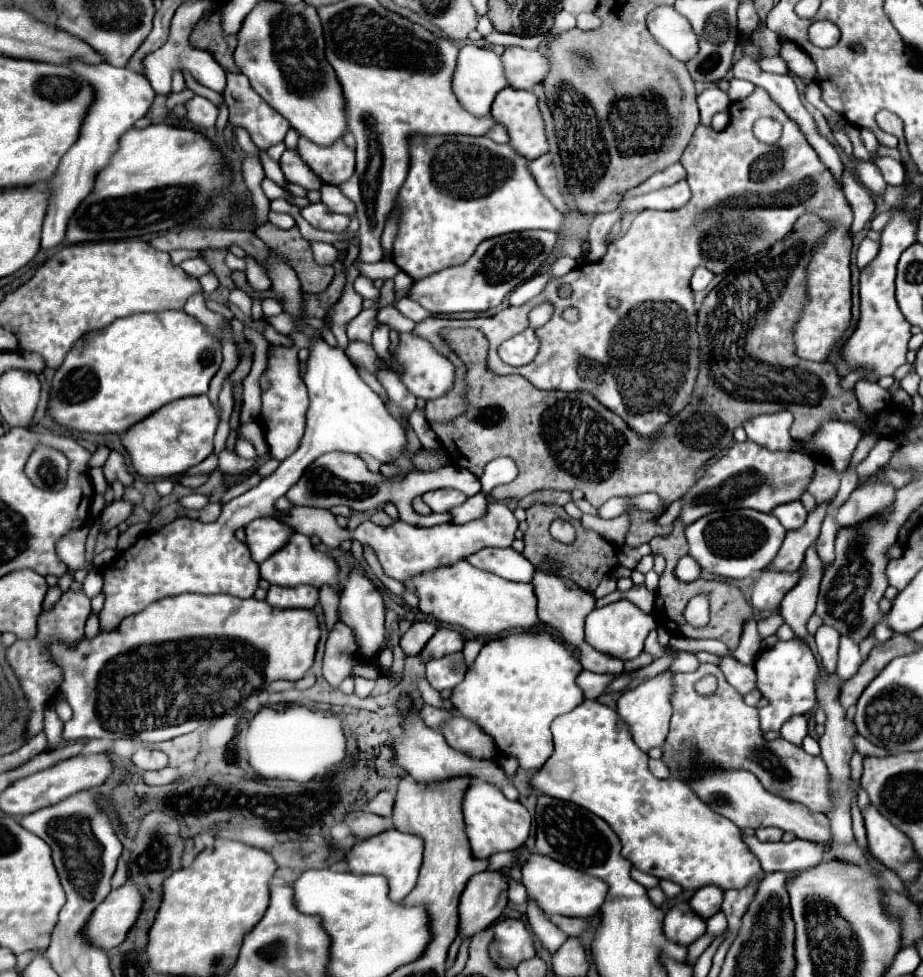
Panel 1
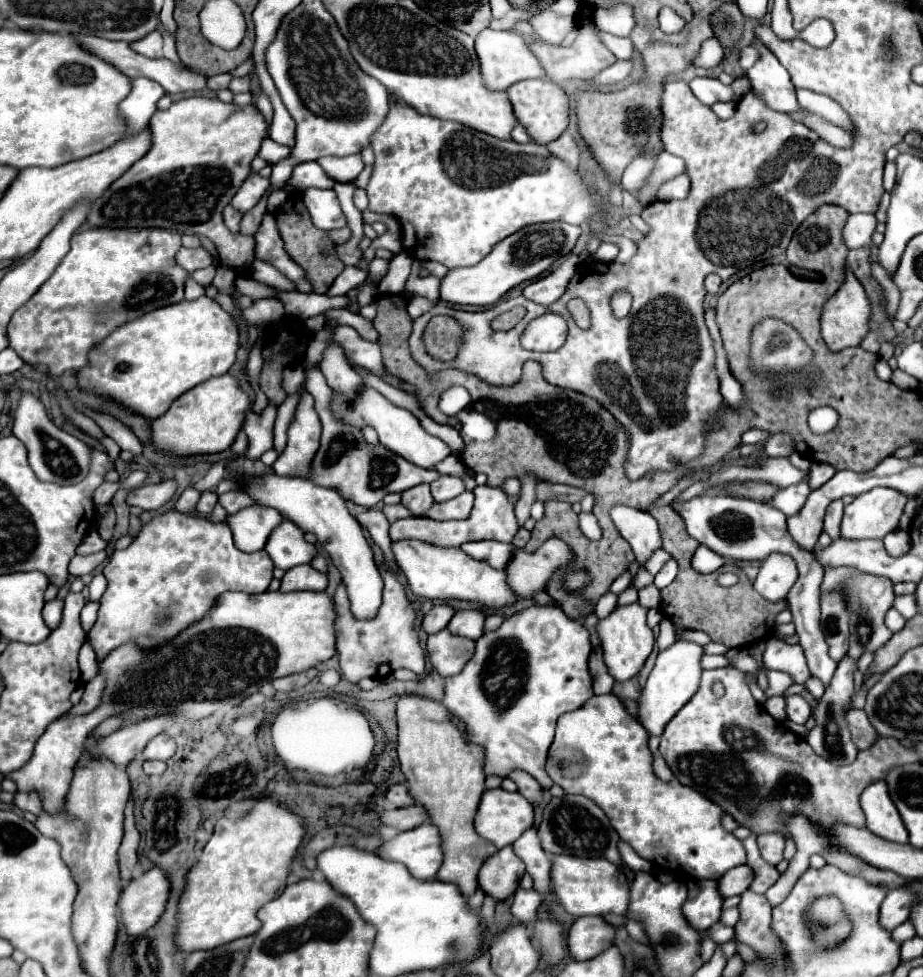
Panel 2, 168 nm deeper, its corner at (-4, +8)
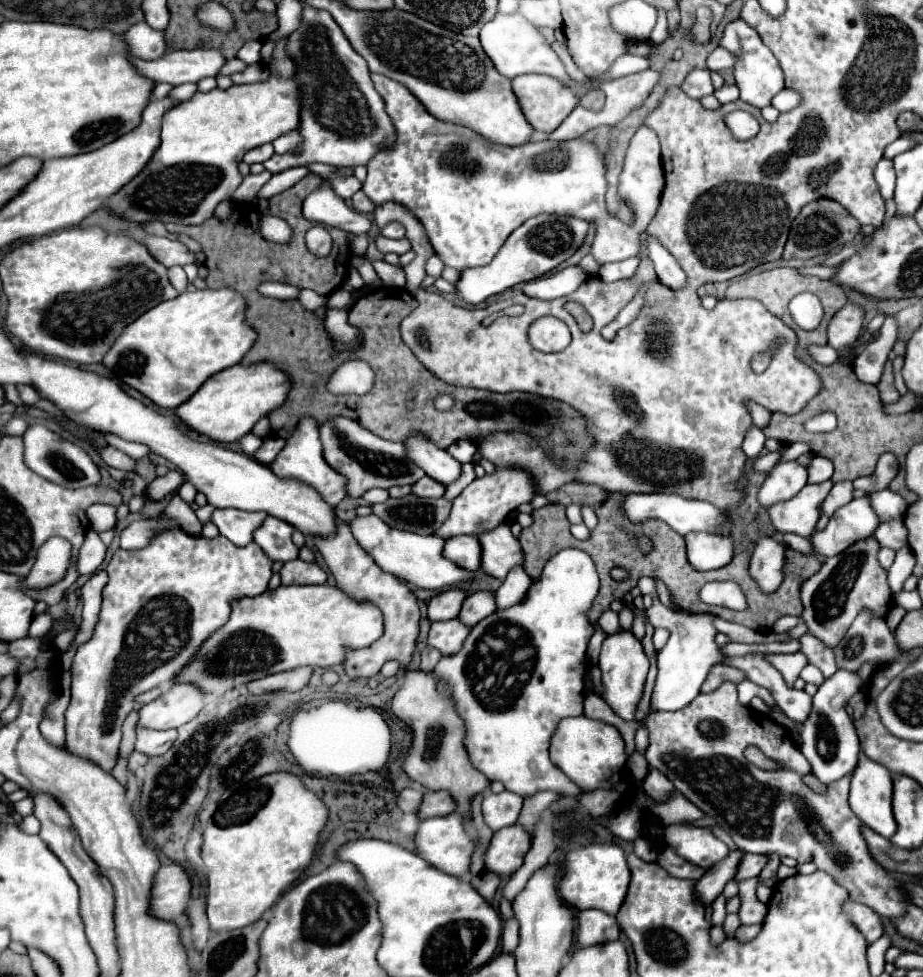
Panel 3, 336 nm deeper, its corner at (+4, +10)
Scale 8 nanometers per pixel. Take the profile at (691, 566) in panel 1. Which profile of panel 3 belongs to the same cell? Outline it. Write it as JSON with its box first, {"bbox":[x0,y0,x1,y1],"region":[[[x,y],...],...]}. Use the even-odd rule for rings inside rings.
{"bbox":[685,531,735,571],"region":[[[707,531],[691,533],[685,537],[687,557],[693,569],[713,571],[731,563],[735,555],[735,541],[731,535],[711,535]]]}

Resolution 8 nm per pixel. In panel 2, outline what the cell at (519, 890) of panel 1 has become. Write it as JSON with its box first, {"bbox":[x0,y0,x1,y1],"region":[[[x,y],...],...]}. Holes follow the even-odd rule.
{"bbox":[511,889,541,923],"region":[[[517,889],[513,895],[511,913],[517,923],[533,923],[537,917],[537,909],[541,905],[541,895],[533,889]]]}

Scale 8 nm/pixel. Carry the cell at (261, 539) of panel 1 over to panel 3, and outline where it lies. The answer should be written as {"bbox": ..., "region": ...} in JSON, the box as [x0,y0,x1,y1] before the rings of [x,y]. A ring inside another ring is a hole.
{"bbox":[211,509,267,547],"region":[[[215,509],[211,521],[217,525],[219,533],[231,543],[243,547],[253,541],[253,531],[263,523],[267,515],[263,511],[249,513],[239,509]]]}

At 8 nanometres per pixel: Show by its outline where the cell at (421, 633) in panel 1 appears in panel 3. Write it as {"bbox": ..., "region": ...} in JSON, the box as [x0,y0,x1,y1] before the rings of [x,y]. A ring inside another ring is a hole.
{"bbox":[429,589,467,621],"region":[[[447,589],[439,595],[435,595],[429,601],[429,619],[431,621],[447,621],[447,619],[455,619],[461,611],[463,599],[467,597],[467,591],[463,589]]]}

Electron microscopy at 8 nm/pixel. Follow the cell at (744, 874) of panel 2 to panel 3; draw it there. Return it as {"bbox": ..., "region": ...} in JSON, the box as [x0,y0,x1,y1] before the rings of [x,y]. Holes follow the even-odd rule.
{"bbox":[737,853,767,881],"region":[[[745,853],[741,863],[739,863],[739,869],[737,869],[737,881],[741,879],[749,879],[749,877],[757,877],[761,873],[761,869],[767,865],[767,859],[765,855],[751,855],[751,853]]]}

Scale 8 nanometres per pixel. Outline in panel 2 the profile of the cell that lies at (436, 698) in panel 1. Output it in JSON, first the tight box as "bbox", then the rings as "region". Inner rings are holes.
{"bbox":[333,565,427,683],"region":[[[381,565],[379,569],[383,573],[385,589],[383,589],[383,605],[381,605],[375,619],[359,621],[359,619],[355,619],[351,615],[347,591],[345,591],[343,585],[339,585],[335,595],[333,595],[335,613],[337,613],[335,627],[337,627],[337,655],[339,655],[341,675],[351,683],[357,683],[363,677],[383,679],[391,671],[401,669],[401,667],[409,669],[409,671],[413,671],[417,675],[423,675],[425,669],[427,669],[425,653],[421,649],[417,631],[413,627],[415,611],[411,607],[411,601],[407,599],[405,589],[403,589],[401,581],[397,579],[397,575],[393,571],[389,571],[385,565]]]}

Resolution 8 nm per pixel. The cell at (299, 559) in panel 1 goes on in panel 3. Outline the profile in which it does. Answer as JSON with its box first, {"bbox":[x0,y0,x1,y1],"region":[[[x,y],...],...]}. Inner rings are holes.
{"bbox":[253,517,299,561],"region":[[[267,517],[253,533],[253,541],[273,559],[273,561],[291,561],[297,559],[299,549],[291,541],[295,529],[281,519]]]}

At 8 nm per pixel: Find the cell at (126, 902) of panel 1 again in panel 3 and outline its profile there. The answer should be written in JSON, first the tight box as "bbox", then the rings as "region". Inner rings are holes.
{"bbox":[151,863,191,921],"region":[[[177,863],[163,865],[155,875],[155,887],[151,891],[151,913],[165,921],[179,921],[179,917],[185,913],[187,903],[191,895],[191,879],[185,873],[185,869]]]}

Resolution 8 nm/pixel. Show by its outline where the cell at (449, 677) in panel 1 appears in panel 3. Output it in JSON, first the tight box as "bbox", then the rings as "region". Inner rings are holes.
{"bbox":[427,619,469,655],"region":[[[459,619],[435,621],[431,623],[427,643],[439,649],[441,655],[453,655],[463,647],[463,641],[467,639],[467,635],[469,635],[469,629]]]}

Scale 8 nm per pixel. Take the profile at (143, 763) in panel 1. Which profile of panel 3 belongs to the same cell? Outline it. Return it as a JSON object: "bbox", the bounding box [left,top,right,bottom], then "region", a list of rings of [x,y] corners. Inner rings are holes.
{"bbox":[135,727,177,757],"region":[[[137,727],[135,749],[145,753],[147,757],[155,757],[155,755],[163,755],[175,743],[175,739],[177,739],[175,729],[157,731],[157,729],[147,729],[147,727]]]}

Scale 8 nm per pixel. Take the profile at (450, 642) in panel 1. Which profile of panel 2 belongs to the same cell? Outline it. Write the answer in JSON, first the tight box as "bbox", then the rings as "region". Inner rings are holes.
{"bbox":[447,611,485,641],"region":[[[457,611],[449,621],[447,629],[449,633],[475,641],[483,633],[483,621],[485,615],[481,611]]]}

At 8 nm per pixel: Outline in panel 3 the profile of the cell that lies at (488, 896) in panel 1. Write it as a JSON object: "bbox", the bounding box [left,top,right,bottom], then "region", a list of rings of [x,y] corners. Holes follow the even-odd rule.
{"bbox":[485,823,531,877],"region":[[[519,823],[495,831],[485,853],[485,869],[509,877],[523,865],[523,857],[529,849],[531,835],[527,835]]]}

